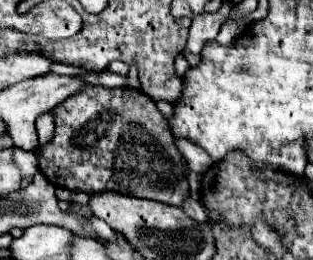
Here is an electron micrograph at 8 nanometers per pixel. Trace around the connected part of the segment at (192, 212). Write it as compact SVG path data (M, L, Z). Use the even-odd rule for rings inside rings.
M186 197L184 203L182 203L182 209L188 213L188 217L194 217L196 221L206 221L206 215L204 215L204 209L202 209L200 201L196 201L192 197Z

